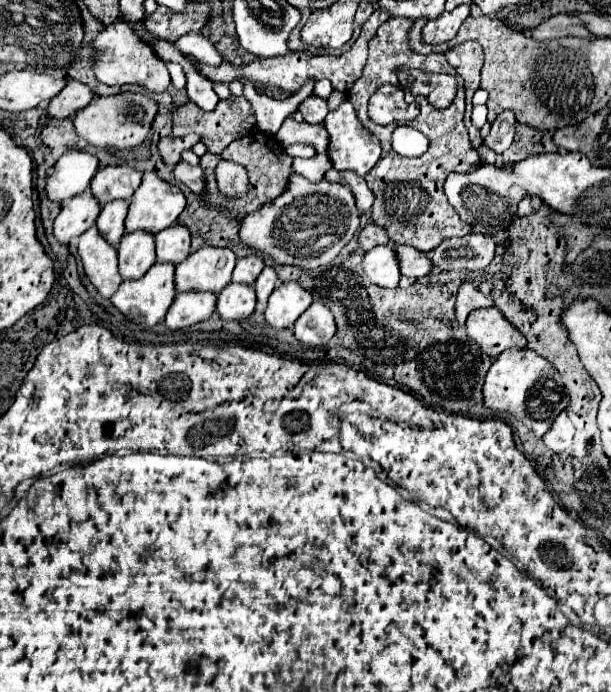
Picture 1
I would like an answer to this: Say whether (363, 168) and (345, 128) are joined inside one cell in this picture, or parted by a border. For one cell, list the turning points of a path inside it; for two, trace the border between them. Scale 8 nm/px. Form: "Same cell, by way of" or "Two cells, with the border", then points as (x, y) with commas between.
Same cell, by way of (358, 147)

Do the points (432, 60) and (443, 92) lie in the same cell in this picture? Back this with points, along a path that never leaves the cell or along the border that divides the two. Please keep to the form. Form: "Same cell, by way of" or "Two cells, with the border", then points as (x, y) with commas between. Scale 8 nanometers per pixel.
Two cells, with the border (421, 67), (425, 72), (438, 72), (457, 77)

